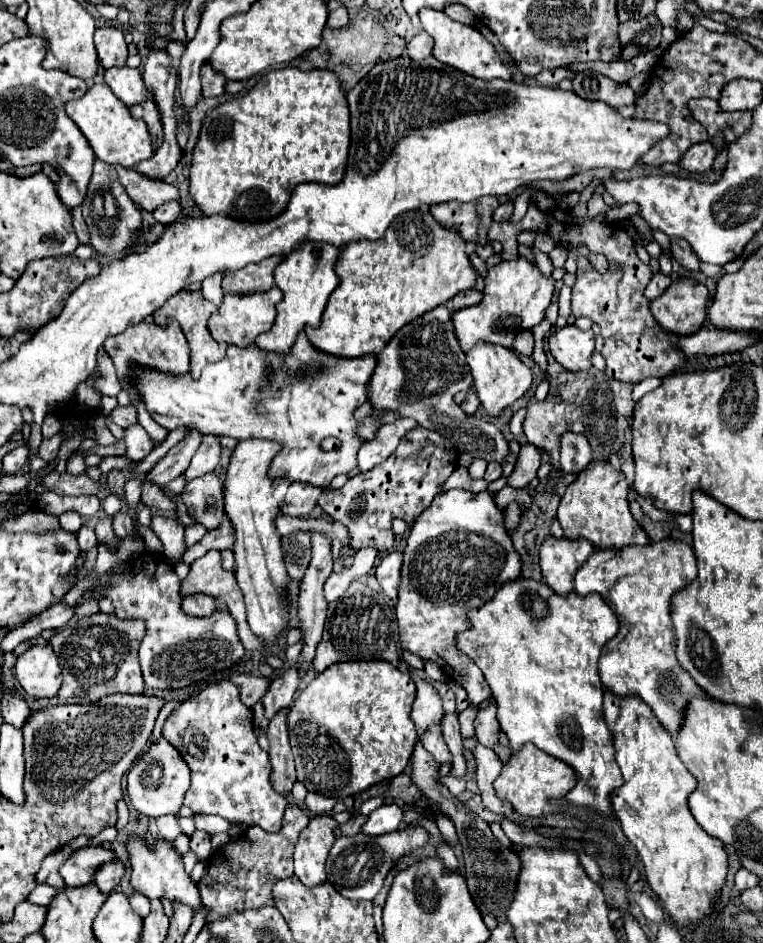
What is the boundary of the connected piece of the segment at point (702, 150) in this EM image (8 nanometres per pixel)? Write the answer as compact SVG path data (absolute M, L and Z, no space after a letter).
M706 140L706 142L690 146L688 152L684 154L684 158L680 160L680 164L690 172L702 174L702 172L708 172L712 168L716 154L718 154L718 150L714 148L714 144L710 140Z

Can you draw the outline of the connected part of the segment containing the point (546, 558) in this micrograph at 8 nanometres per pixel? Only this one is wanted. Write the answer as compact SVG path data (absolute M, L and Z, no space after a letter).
M554 536L544 540L540 550L540 568L544 582L560 596L574 590L576 570L590 558L594 548L590 542L568 542L566 538L556 540Z

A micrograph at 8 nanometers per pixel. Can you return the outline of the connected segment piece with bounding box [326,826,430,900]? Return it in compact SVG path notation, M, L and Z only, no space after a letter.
M410 826L410 828L400 828L396 832L382 834L378 838L372 838L364 832L356 836L340 836L336 838L328 862L326 862L326 874L328 882L346 898L352 900L374 900L374 896L380 892L386 874L392 870L392 866L410 852L422 850L428 844L428 830L420 826Z

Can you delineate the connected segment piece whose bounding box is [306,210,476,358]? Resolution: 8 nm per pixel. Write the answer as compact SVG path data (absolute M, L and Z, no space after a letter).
M422 210L400 214L376 242L348 242L336 262L336 274L340 284L328 298L320 326L306 328L306 336L318 350L346 358L378 354L400 326L446 304L476 282L460 232L454 226L442 226Z

